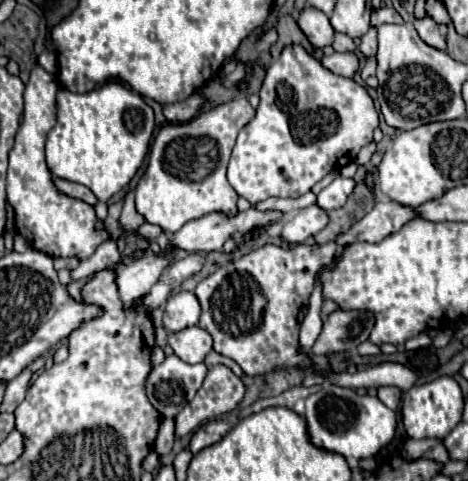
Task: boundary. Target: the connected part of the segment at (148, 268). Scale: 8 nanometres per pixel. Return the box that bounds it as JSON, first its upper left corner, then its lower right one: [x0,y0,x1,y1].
[114,242,176,306]

